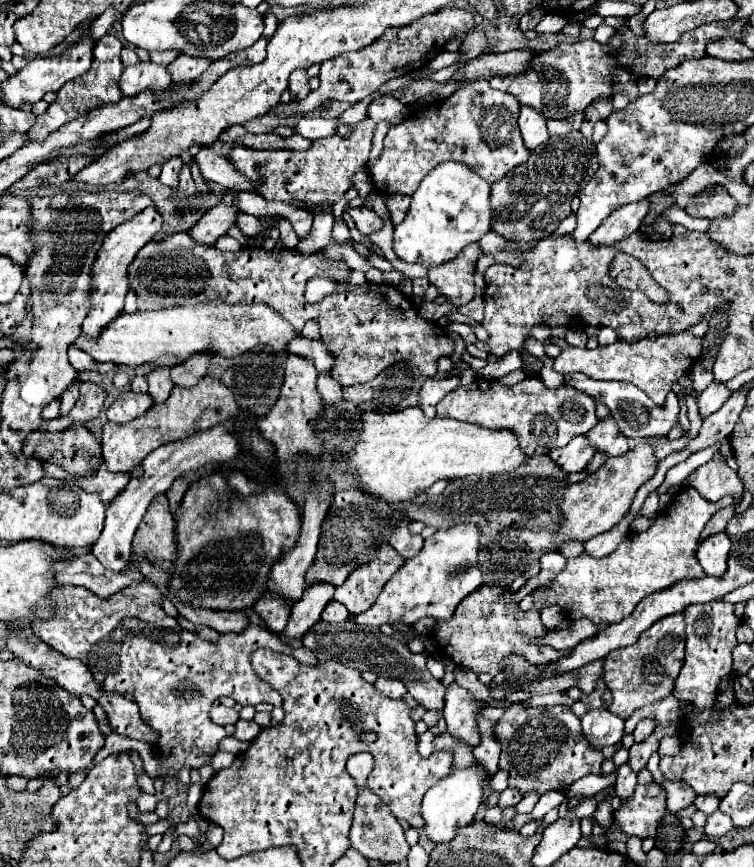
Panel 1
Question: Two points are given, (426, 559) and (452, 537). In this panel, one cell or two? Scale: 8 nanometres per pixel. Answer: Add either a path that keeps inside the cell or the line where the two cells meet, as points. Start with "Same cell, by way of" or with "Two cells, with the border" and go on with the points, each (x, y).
Same cell, by way of (439, 547)

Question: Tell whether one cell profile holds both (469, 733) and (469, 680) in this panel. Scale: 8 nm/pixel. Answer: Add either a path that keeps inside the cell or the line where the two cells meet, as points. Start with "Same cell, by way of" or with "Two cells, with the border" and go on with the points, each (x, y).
Two cells, with the border (455, 682), (457, 682), (462, 688), (467, 688), (467, 690), (469, 690), (476, 698), (479, 698), (480, 700), (487, 702), (488, 705)

